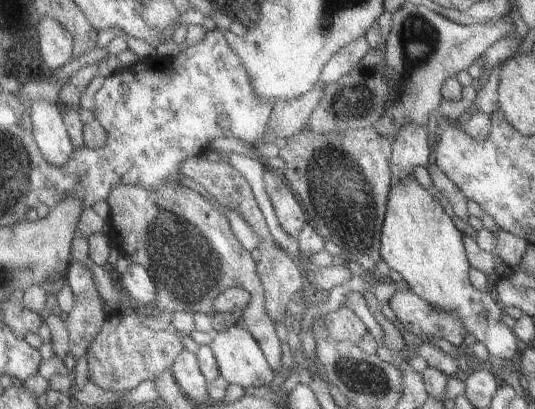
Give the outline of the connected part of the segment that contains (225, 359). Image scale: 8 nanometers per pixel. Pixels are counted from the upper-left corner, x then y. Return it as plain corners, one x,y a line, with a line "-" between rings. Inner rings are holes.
236,323
233,326
224,330
216,331
213,334
212,343
209,347
214,351
216,360
219,365
220,375
228,381
228,384
239,384
245,387
264,387
269,386
274,377
280,372
284,372
287,377
293,377
292,374
297,374
297,369
294,364
288,370
283,369
280,365
280,369
272,369
270,361
267,359
267,355
263,353
263,347
252,336
252,333
244,328
240,323

